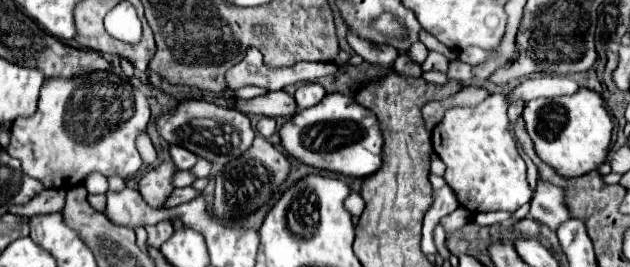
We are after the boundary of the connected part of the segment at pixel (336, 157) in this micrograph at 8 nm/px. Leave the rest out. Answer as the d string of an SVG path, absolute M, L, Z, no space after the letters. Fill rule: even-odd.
M326 94L320 104L298 110L282 124L278 134L286 156L318 170L364 178L374 174L382 164L382 134L376 116L346 94Z

